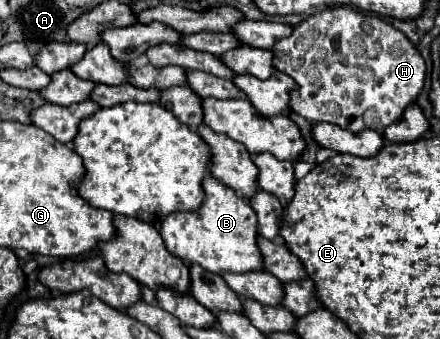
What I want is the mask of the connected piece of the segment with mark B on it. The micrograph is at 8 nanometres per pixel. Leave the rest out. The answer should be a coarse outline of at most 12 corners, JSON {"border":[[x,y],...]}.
{"border":[[209,174],[199,210],[161,222],[167,250],[215,274],[263,270],[257,216]]}

